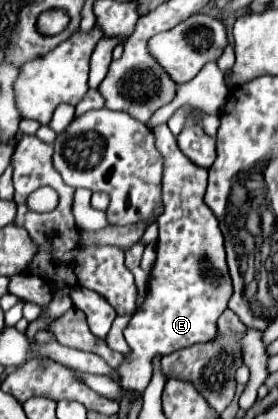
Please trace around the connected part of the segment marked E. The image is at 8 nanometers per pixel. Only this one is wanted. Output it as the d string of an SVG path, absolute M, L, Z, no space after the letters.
M161 124L153 128L157 150L165 158L165 172L163 172L163 214L157 218L159 224L159 240L157 240L157 260L153 264L153 270L149 274L147 282L147 298L139 306L139 310L131 316L131 322L123 331L125 340L131 349L127 356L127 362L121 364L115 370L117 384L123 390L131 392L143 392L147 384L151 382L149 376L149 362L155 354L171 354L181 348L193 346L197 342L209 342L217 334L217 320L227 310L229 298L231 298L231 276L225 260L225 248L223 248L223 236L217 224L217 218L203 202L205 188L207 188L207 170L201 166L195 166L177 146L175 136L167 128L167 124Z

